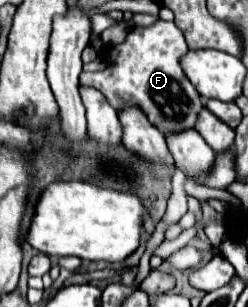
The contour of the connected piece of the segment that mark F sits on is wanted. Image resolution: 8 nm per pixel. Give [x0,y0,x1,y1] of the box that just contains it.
[80,20,204,132]

